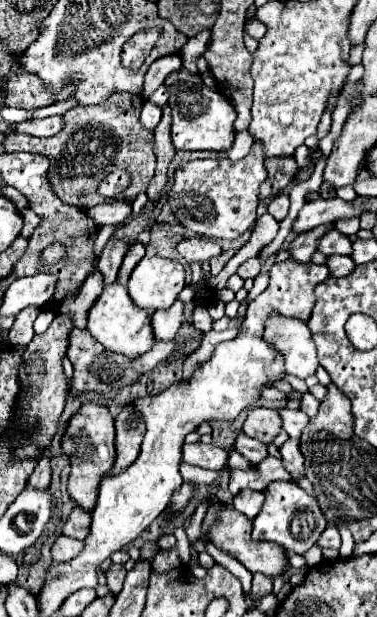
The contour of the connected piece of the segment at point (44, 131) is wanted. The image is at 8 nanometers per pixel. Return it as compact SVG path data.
M48 116L42 120L30 120L30 122L18 124L16 134L32 134L40 138L50 138L50 136L56 136L62 128L64 128L62 116Z

